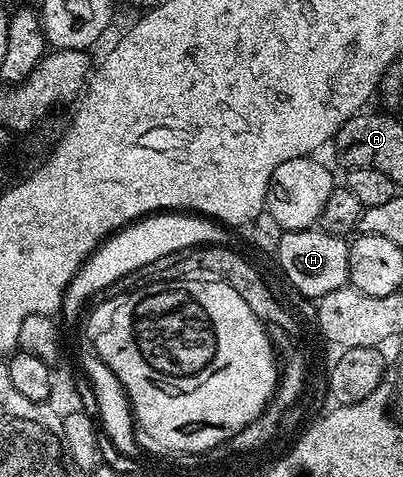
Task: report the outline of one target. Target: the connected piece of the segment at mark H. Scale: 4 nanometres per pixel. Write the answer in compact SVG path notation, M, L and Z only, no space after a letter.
M322 229L309 231L284 231L281 245L277 252L279 267L283 275L311 301L317 301L325 293L333 293L337 289L348 286L349 253L351 248L346 238L330 235Z

